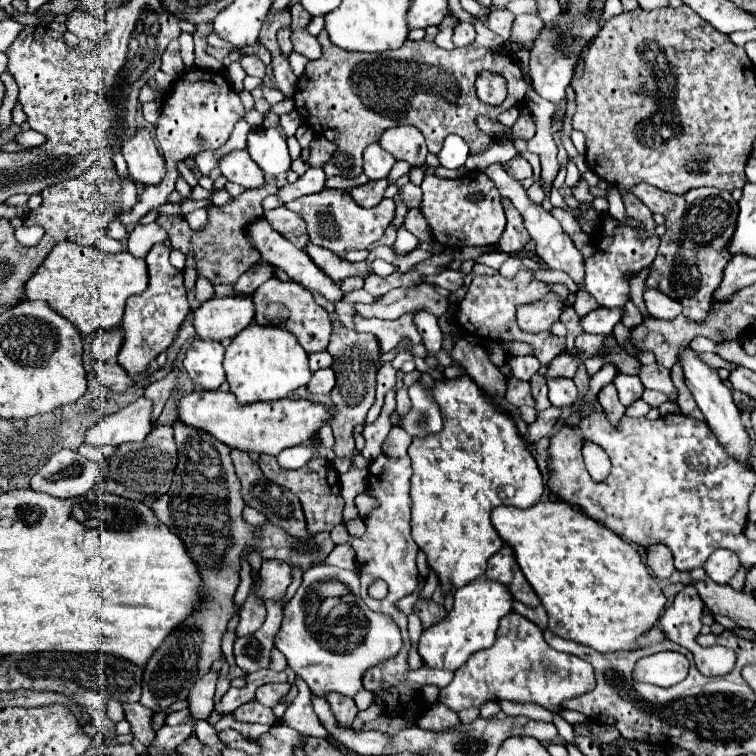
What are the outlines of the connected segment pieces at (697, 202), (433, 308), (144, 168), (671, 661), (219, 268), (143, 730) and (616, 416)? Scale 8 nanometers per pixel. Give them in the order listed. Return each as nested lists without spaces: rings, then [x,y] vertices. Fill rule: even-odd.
[[[645,182],[633,186],[633,194],[651,212],[663,214],[667,224],[657,258],[653,260],[645,280],[645,290],[655,288],[667,294],[669,298],[681,302],[687,318],[703,322],[707,318],[711,296],[721,284],[721,270],[725,270],[731,260],[729,254],[725,254],[725,246],[729,246],[733,226],[737,226],[737,202],[729,192],[717,188],[695,188],[683,196],[675,196]],[[685,240],[693,240],[693,244],[683,244]]]
[[[415,284],[409,288],[395,288],[373,304],[355,304],[355,312],[363,318],[395,320],[407,312],[427,310],[435,316],[445,316],[449,310],[449,298],[435,292],[433,284]]]
[[[139,128],[133,138],[125,140],[121,144],[121,154],[135,182],[159,184],[165,176],[165,160],[159,154],[147,128]]]
[[[661,652],[661,654],[641,658],[635,664],[633,678],[657,686],[673,686],[687,676],[687,670],[689,670],[689,660],[683,654]]]
[[[265,184],[263,188],[257,188],[257,190],[245,190],[241,196],[231,198],[225,206],[207,208],[207,212],[209,212],[207,226],[201,232],[191,230],[183,216],[161,214],[157,218],[157,224],[167,230],[169,242],[173,248],[181,250],[185,256],[193,254],[197,276],[207,278],[211,284],[235,284],[237,278],[261,258],[257,248],[253,246],[253,242],[247,236],[247,226],[263,216],[261,200],[269,194],[277,194],[277,186]]]
[[[123,704],[123,708],[125,708],[125,718],[131,724],[133,736],[149,750],[157,734],[157,730],[153,728],[153,712],[141,704]]]
[[[607,384],[601,392],[599,392],[599,404],[603,414],[609,418],[609,422],[613,422],[613,426],[619,426],[621,418],[625,416],[625,406],[619,402],[617,398],[617,388],[611,384]]]

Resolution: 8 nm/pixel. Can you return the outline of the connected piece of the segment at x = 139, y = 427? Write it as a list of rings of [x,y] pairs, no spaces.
[[[141,398],[89,428],[83,442],[91,446],[121,446],[125,442],[141,442],[149,434],[151,426],[151,402]]]

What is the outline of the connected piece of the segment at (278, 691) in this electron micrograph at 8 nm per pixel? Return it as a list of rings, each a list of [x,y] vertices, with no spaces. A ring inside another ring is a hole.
[[[283,682],[283,684],[263,684],[257,688],[257,702],[261,702],[267,708],[273,708],[281,702],[283,696],[287,696],[291,684]]]

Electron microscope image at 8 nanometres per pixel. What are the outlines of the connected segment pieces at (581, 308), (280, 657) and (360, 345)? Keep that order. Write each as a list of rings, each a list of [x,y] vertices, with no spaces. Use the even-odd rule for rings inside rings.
[[[579,290],[577,294],[575,294],[575,312],[579,314],[579,316],[583,316],[583,314],[589,314],[591,310],[597,310],[599,306],[597,306],[597,302],[585,292],[585,290]]]
[[[275,647],[271,650],[271,664],[268,669],[272,672],[285,671],[287,662],[285,656]]]
[[[341,328],[331,336],[327,352],[333,356],[333,370],[335,370],[335,388],[331,392],[331,400],[337,408],[335,418],[331,420],[333,436],[335,436],[335,454],[337,458],[353,458],[355,456],[355,442],[353,442],[353,426],[363,424],[369,408],[375,402],[375,376],[381,362],[381,346],[373,334],[359,334],[349,328]]]

